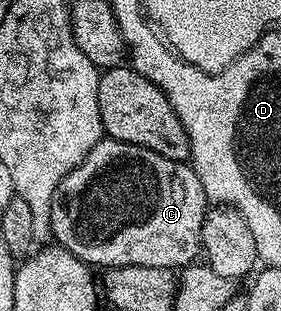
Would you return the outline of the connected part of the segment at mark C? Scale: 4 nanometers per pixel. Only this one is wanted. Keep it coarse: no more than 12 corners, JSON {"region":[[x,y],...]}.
{"region":[[105,137],[54,197],[56,244],[90,267],[198,260],[192,164]]}

